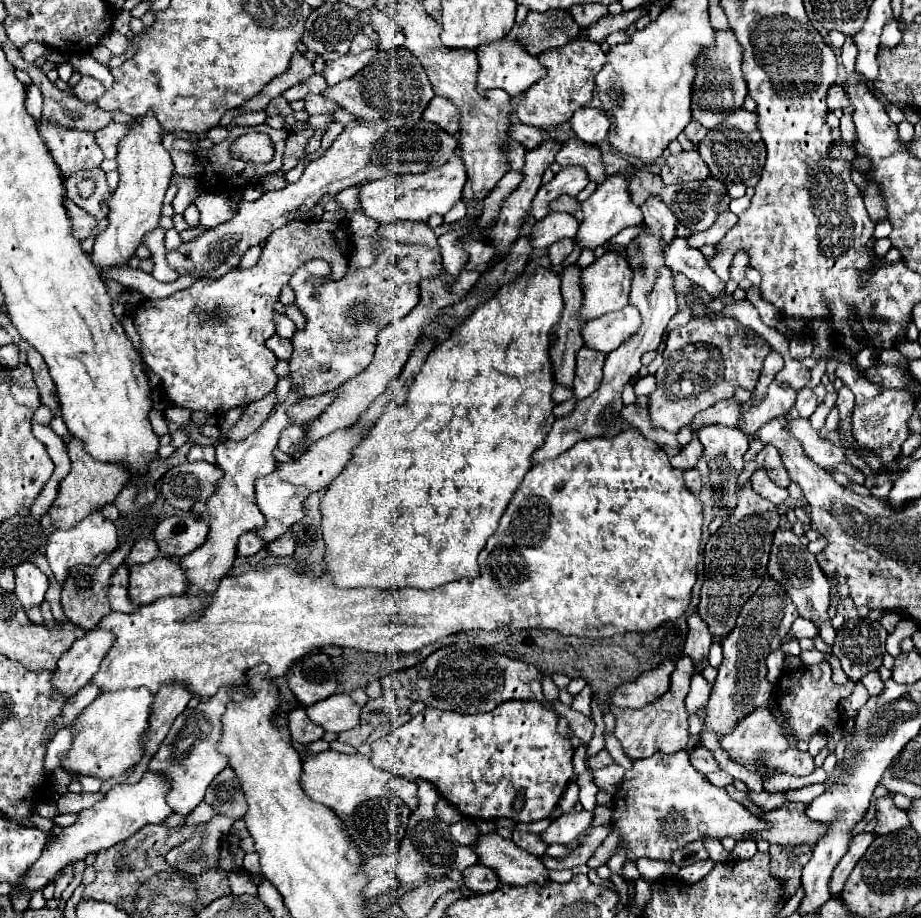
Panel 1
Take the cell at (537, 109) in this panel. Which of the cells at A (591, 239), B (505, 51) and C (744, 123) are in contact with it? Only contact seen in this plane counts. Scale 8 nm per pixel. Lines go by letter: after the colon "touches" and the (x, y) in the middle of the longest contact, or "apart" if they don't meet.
A: apart
B: touches (535, 82)
C: apart

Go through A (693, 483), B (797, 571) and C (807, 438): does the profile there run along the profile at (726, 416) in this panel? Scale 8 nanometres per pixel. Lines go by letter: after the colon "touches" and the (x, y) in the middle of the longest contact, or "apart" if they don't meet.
A: apart
B: apart
C: apart

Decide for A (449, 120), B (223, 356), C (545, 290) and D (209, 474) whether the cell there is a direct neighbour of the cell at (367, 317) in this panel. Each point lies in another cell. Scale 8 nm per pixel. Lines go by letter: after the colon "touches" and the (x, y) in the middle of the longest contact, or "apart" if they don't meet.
A: apart
B: touches (308, 261)
C: apart
D: apart

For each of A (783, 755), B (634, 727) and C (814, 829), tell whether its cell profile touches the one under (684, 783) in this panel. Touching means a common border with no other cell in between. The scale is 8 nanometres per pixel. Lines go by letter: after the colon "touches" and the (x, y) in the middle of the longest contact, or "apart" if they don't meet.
A: apart
B: touches (660, 752)
C: touches (768, 823)

